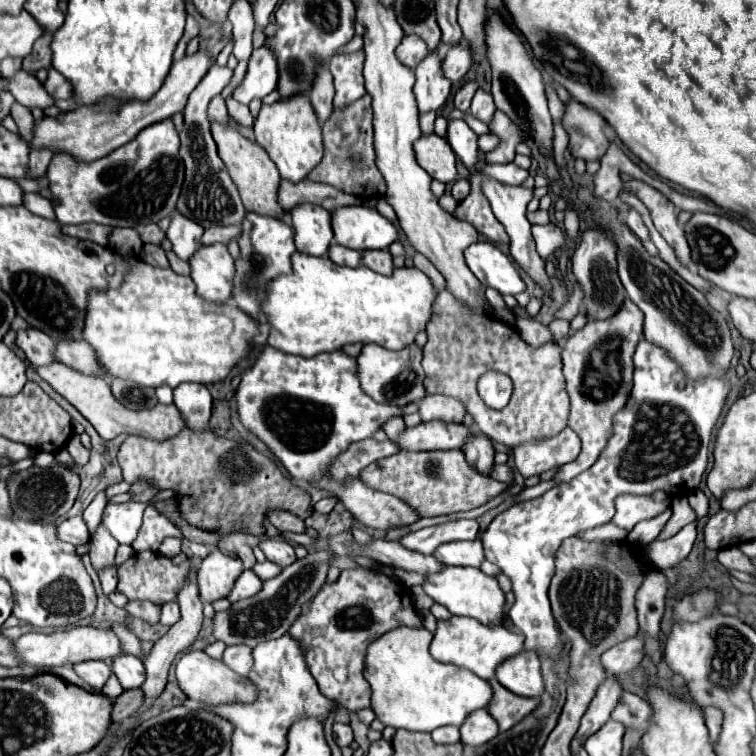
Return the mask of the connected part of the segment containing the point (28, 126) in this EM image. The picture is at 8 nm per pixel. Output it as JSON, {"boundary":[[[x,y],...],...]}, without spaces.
{"boundary":[[[15,102],[11,106],[11,116],[13,116],[13,120],[15,120],[17,128],[19,128],[21,138],[25,142],[29,142],[33,138],[33,114],[31,114],[31,110],[25,108],[25,106],[21,106],[19,102]]]}

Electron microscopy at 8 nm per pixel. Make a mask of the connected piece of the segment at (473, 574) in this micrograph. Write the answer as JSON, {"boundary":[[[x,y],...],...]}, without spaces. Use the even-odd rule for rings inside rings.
{"boundary":[[[447,566],[439,574],[427,574],[427,582],[423,590],[439,604],[443,604],[455,616],[467,616],[479,620],[483,626],[499,626],[503,624],[507,610],[505,610],[505,592],[501,590],[497,578],[483,574],[479,568],[459,568]]]}

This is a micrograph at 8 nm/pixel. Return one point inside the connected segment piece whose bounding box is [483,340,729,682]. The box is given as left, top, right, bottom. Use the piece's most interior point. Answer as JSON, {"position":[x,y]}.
{"position":[660,440]}

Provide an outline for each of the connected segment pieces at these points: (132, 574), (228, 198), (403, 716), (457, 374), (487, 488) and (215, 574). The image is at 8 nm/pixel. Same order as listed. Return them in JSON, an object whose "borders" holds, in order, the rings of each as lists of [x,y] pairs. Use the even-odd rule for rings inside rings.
{"borders":[[[[139,552],[119,566],[117,590],[123,592],[129,600],[149,600],[153,604],[165,604],[177,600],[177,594],[185,586],[189,572],[191,572],[189,560],[183,562],[181,566],[175,566],[169,558],[165,558],[159,552]]],[[[230,40],[224,49],[219,53],[216,63],[209,68],[205,78],[199,82],[199,86],[191,92],[189,102],[185,106],[185,130],[179,134],[181,136],[181,158],[185,162],[185,182],[183,182],[183,192],[179,196],[177,212],[183,212],[183,216],[195,220],[203,228],[211,226],[239,226],[245,218],[245,208],[239,198],[239,192],[223,164],[223,160],[217,156],[217,146],[209,130],[209,120],[207,120],[207,104],[213,96],[217,96],[227,82],[233,76],[233,70],[227,68],[227,61],[232,53],[234,40]]],[[[395,628],[367,648],[363,676],[371,686],[371,710],[385,726],[431,732],[439,726],[461,726],[469,712],[485,708],[493,696],[487,680],[467,668],[441,664],[429,654],[433,634],[425,628]]],[[[447,290],[439,292],[433,318],[427,324],[423,370],[427,394],[447,394],[461,400],[475,418],[477,430],[507,448],[557,436],[567,426],[569,396],[561,374],[561,348],[557,344],[545,344],[535,350],[527,348],[515,328],[495,318],[473,314]],[[489,370],[507,374],[513,382],[511,404],[507,404],[505,410],[487,408],[477,394],[477,380]]],[[[461,450],[447,452],[397,452],[389,458],[377,460],[361,470],[359,478],[373,490],[393,494],[405,500],[411,508],[419,512],[419,516],[443,516],[451,512],[465,512],[479,508],[499,496],[507,484],[497,482],[489,476],[475,474],[475,470],[465,464],[465,456]]],[[[213,552],[209,554],[199,568],[197,584],[199,584],[199,596],[203,602],[213,604],[215,600],[227,598],[235,586],[235,580],[239,574],[243,574],[243,562],[235,554],[223,554]]]]}

